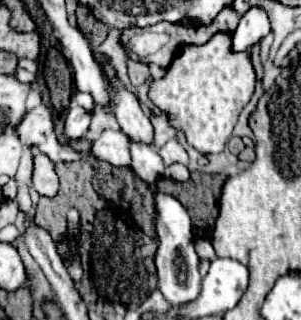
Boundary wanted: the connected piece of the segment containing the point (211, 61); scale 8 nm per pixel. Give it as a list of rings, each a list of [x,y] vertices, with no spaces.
[[[214,34],[204,46],[182,46],[172,62],[162,70],[160,78],[154,78],[148,90],[148,98],[164,112],[168,124],[184,132],[186,142],[202,154],[218,154],[224,150],[240,112],[250,102],[256,86],[256,72],[250,60],[250,52],[232,50],[232,34]]]

